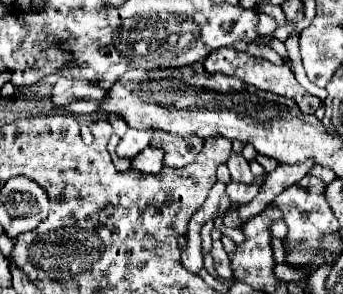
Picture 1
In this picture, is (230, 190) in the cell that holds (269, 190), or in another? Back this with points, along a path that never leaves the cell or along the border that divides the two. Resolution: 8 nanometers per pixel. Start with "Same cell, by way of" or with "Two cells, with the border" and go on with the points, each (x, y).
Two cells, with the border (239, 209), (253, 200), (253, 197), (259, 192), (260, 186), (265, 183), (268, 174)

